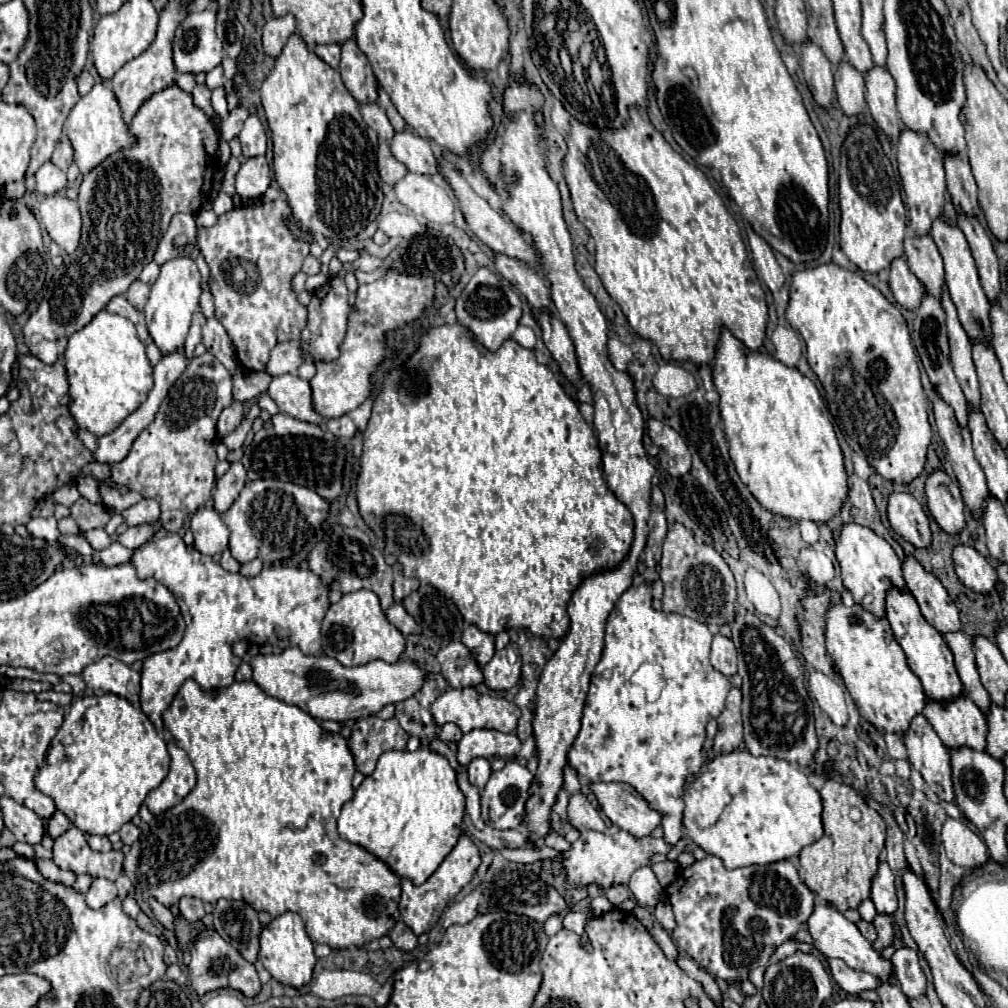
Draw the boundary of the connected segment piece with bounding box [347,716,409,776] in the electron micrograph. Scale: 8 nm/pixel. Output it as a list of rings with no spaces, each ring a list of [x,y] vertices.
[[[377,716],[359,718],[349,736],[349,750],[355,758],[355,766],[361,774],[369,776],[375,770],[379,756],[393,748],[407,748],[409,734],[399,726],[397,718],[381,720]]]

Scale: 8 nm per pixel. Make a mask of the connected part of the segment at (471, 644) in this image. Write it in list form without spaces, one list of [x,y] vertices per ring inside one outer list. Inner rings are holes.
[[[473,624],[463,630],[463,638],[461,640],[475,654],[475,660],[481,666],[485,666],[493,658],[493,654],[495,654],[495,636],[479,630]]]

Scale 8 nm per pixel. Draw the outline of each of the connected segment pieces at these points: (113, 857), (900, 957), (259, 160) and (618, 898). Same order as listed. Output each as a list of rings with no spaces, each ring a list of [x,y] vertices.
[[[75,826],[57,836],[53,844],[53,862],[61,870],[73,870],[75,874],[115,880],[121,872],[123,860],[125,854],[121,850],[111,850],[107,854],[93,852],[85,840],[85,834]]]
[[[903,946],[897,948],[895,954],[891,956],[895,978],[899,980],[899,986],[907,998],[919,998],[925,994],[925,974],[921,972],[919,966],[919,956],[915,950]]]
[[[265,156],[247,158],[235,174],[235,192],[241,198],[259,198],[271,182],[271,168]]]
[[[611,886],[611,888],[605,892],[605,896],[609,898],[609,902],[611,902],[613,906],[619,906],[621,902],[625,902],[625,900],[631,898],[631,890],[629,890],[627,886]]]

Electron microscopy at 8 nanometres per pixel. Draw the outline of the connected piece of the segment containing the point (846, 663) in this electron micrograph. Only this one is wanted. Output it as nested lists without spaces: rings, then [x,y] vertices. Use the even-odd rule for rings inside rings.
[[[837,600],[825,610],[825,644],[861,716],[879,732],[903,736],[911,718],[921,714],[925,692],[907,666],[905,652],[895,642],[887,618],[875,618],[861,604],[847,606],[843,600]]]

